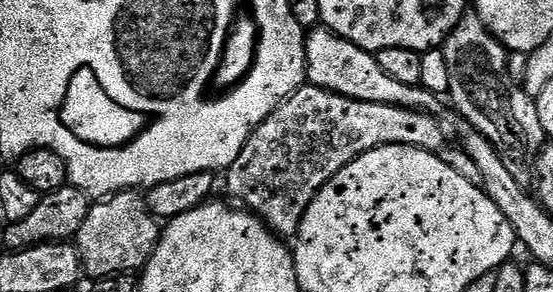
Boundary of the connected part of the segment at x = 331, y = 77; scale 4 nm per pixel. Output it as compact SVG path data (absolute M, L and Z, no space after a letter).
M324 27L308 30L305 39L305 71L308 84L317 85L344 97L367 103L402 105L424 113L440 114L442 98L438 94L427 91L422 85L408 85L399 83L399 79L391 79L391 75L387 75L383 67L379 67L374 54L360 49L355 43Z

